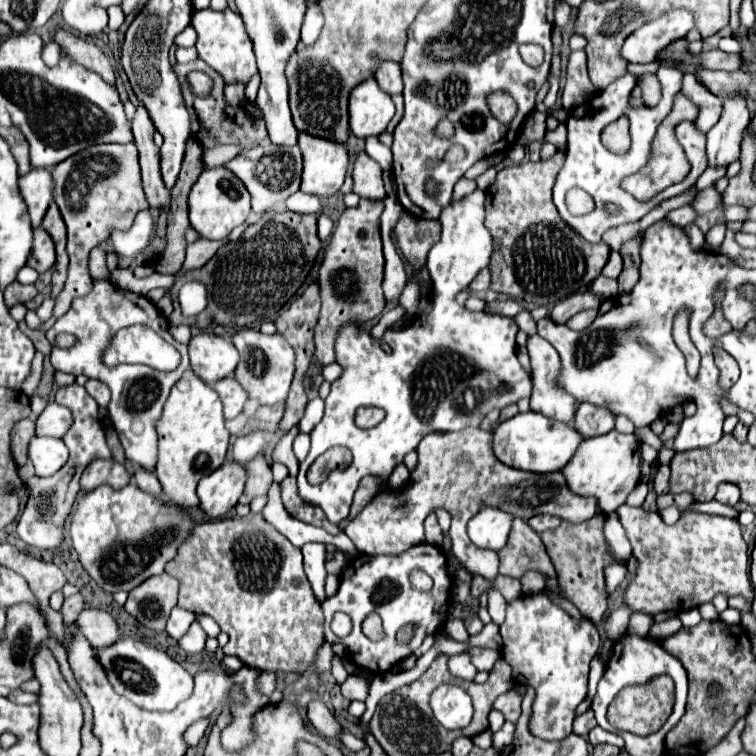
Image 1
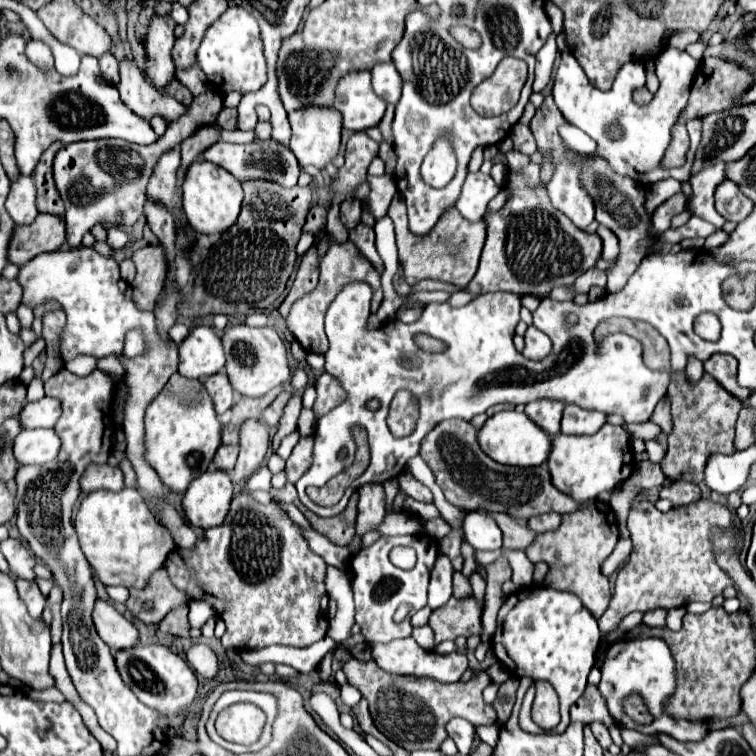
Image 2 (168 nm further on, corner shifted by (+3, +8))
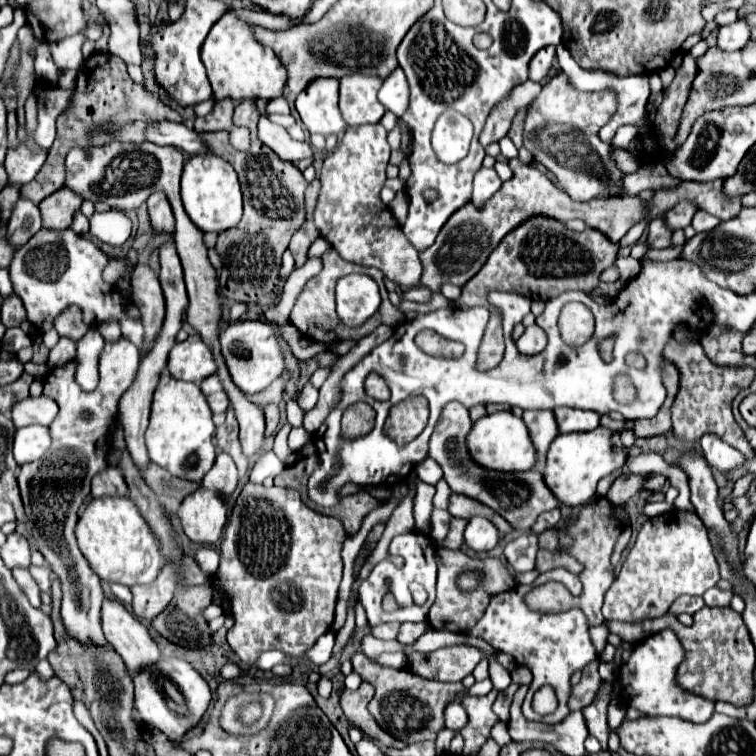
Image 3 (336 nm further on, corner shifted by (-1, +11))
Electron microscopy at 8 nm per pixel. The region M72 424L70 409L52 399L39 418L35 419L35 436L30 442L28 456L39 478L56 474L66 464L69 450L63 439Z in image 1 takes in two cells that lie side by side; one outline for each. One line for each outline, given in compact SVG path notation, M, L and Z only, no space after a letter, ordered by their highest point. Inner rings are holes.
M51 399L39 418L35 419L35 435L64 439L72 424L73 416L70 409Z
M35 435L28 449L29 460L39 478L48 478L64 467L69 450L63 439Z

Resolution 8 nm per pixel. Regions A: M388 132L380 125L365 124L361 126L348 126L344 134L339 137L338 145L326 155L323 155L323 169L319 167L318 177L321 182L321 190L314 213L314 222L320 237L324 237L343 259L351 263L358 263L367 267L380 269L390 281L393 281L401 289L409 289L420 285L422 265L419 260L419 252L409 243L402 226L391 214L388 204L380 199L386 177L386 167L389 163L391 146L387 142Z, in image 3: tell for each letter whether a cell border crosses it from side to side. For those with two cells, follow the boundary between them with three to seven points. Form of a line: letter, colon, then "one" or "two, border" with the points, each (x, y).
A: one

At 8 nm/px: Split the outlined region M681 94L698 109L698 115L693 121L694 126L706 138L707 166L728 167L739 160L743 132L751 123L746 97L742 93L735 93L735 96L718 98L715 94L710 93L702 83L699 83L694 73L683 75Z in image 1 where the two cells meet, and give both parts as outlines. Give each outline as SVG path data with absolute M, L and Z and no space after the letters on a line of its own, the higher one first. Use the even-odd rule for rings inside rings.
M694 73L683 75L681 94L698 109L698 115L693 120L694 126L702 135L707 135L721 116L722 99L699 83Z
M742 93L721 99L721 116L705 135L707 166L710 167L728 167L739 160L743 132L751 123L747 99Z

